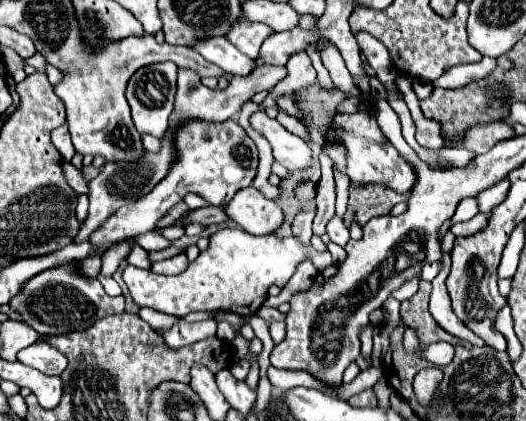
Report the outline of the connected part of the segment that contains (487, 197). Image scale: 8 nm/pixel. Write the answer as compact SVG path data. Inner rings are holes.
M502 179L502 181L498 181L498 185L494 183L490 189L480 191L480 195L476 197L476 199L478 199L478 209L480 209L480 213L490 213L492 207L500 205L500 203L506 199L508 185L510 185L510 181L508 181L508 179Z

